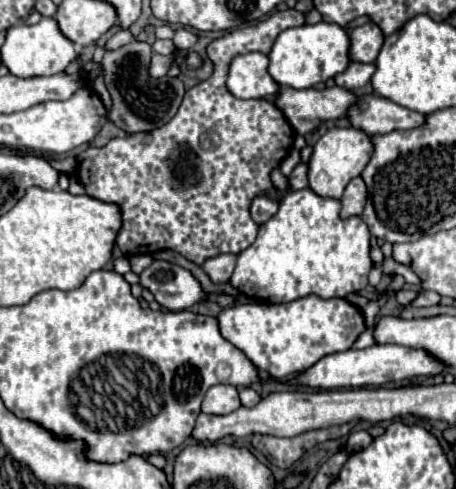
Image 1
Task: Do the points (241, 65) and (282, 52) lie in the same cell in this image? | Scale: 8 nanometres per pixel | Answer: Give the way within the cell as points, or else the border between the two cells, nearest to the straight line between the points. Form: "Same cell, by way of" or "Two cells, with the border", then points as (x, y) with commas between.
Two cells, with the border (268, 54), (269, 66), (267, 71), (269, 72), (269, 75), (273, 78), (273, 81), (275, 81), (277, 85), (280, 85), (280, 87)

